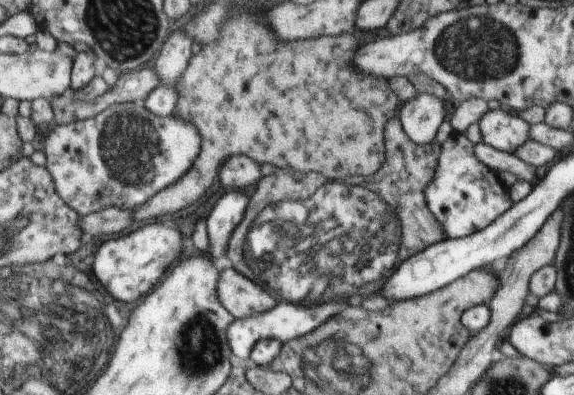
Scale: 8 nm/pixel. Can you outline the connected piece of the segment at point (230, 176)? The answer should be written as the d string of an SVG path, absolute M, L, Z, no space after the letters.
M234 155L226 167L222 167L222 179L220 183L228 189L246 189L250 185L256 185L263 174L258 163L254 163L246 155Z

